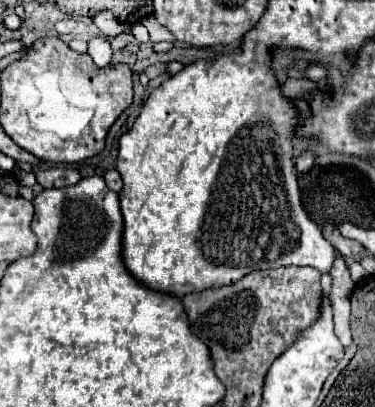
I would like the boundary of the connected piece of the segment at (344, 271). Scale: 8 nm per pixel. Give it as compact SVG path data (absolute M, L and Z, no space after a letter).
M341 255L335 257L335 263L333 263L333 269L329 271L333 283L331 283L331 303L333 303L333 309L335 309L335 331L337 331L337 337L341 337L343 345L347 347L351 343L351 329L349 329L349 315L351 315L351 309L349 309L349 295L351 295L351 289L353 289L353 281L349 277L349 269L343 261Z

